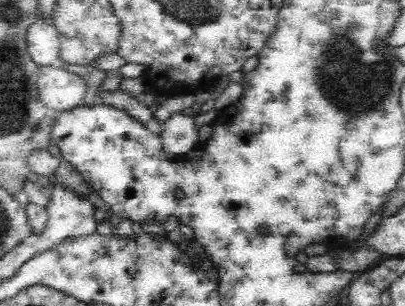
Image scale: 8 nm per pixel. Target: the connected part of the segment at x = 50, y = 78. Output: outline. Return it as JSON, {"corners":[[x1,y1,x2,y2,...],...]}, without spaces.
{"corners":[[58,64,41,69,36,87,41,105,57,114,80,106,87,91,82,77,63,70]]}

